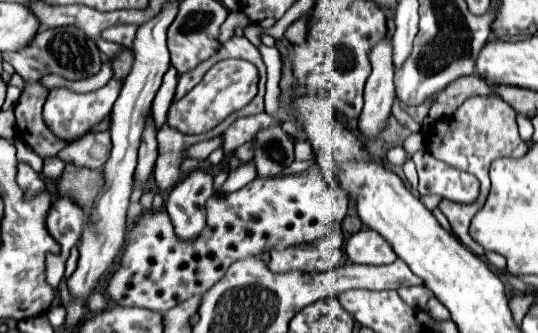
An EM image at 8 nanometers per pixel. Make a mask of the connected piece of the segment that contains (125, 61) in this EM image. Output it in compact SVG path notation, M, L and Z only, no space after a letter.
M123 50L119 52L117 56L111 58L111 70L113 70L113 78L99 90L95 92L87 92L87 94L77 94L69 88L53 88L49 90L49 96L47 96L47 102L45 102L45 108L43 108L43 118L45 118L45 124L47 128L63 142L71 144L71 142L77 142L79 138L83 138L87 132L91 132L97 124L101 124L109 114L111 114L111 108L123 88L123 80L125 76L131 72L131 66L133 66L133 52L131 50Z

